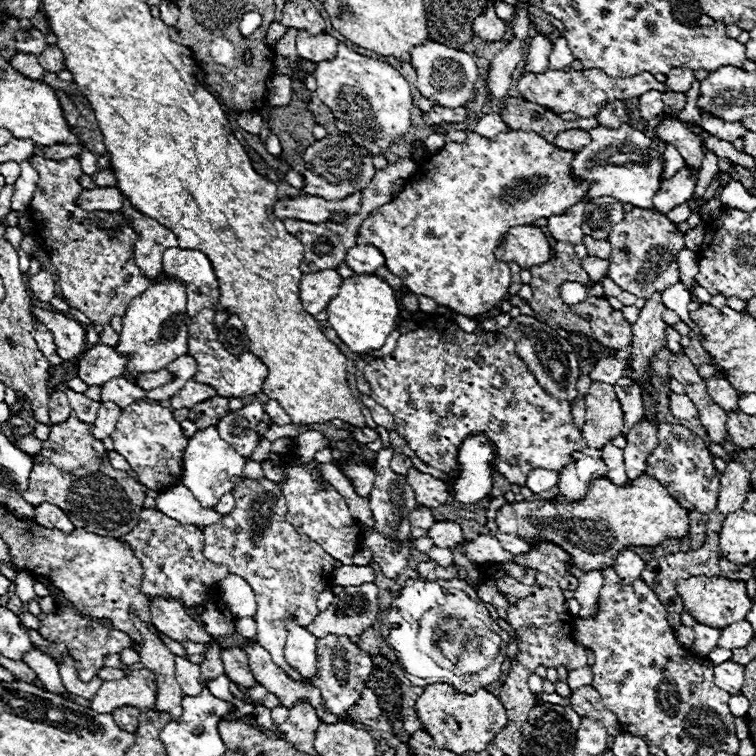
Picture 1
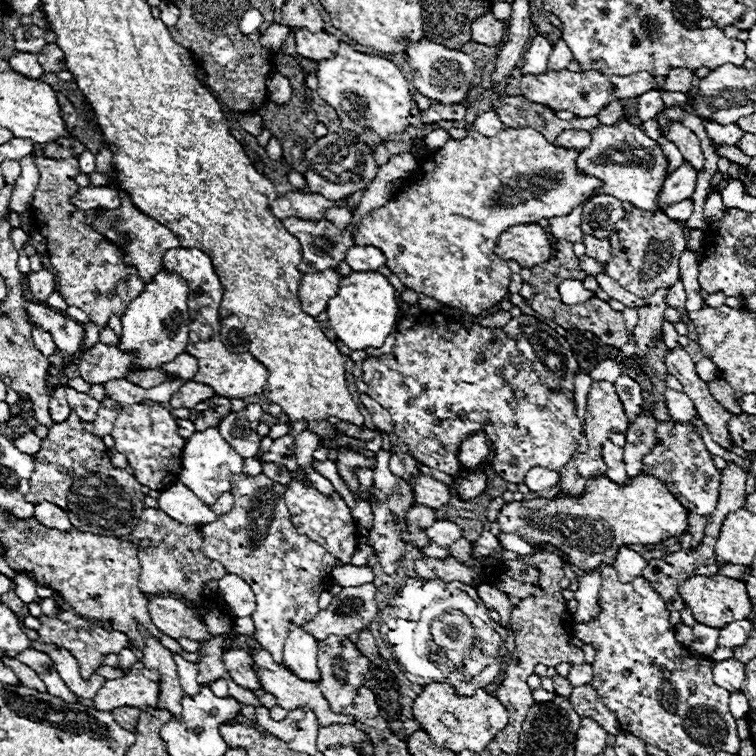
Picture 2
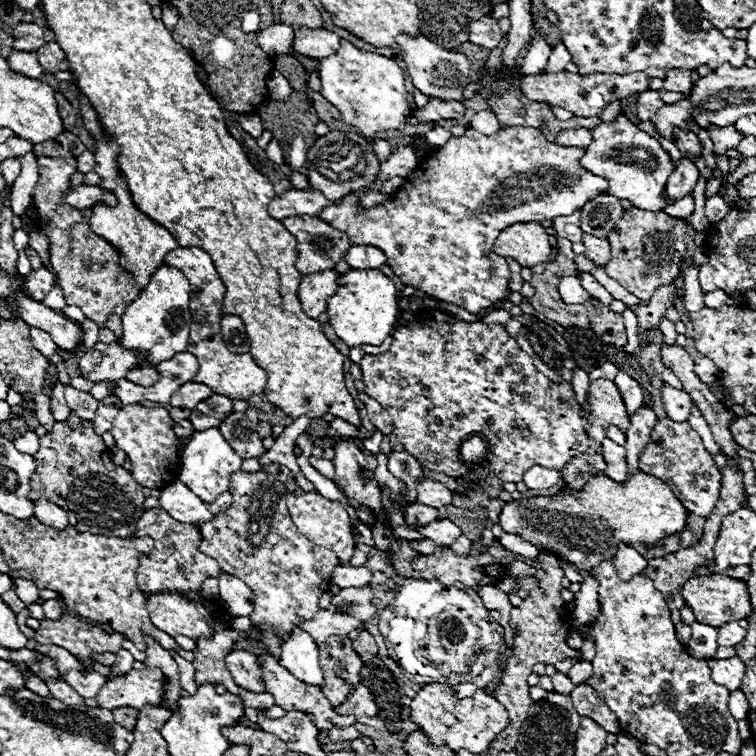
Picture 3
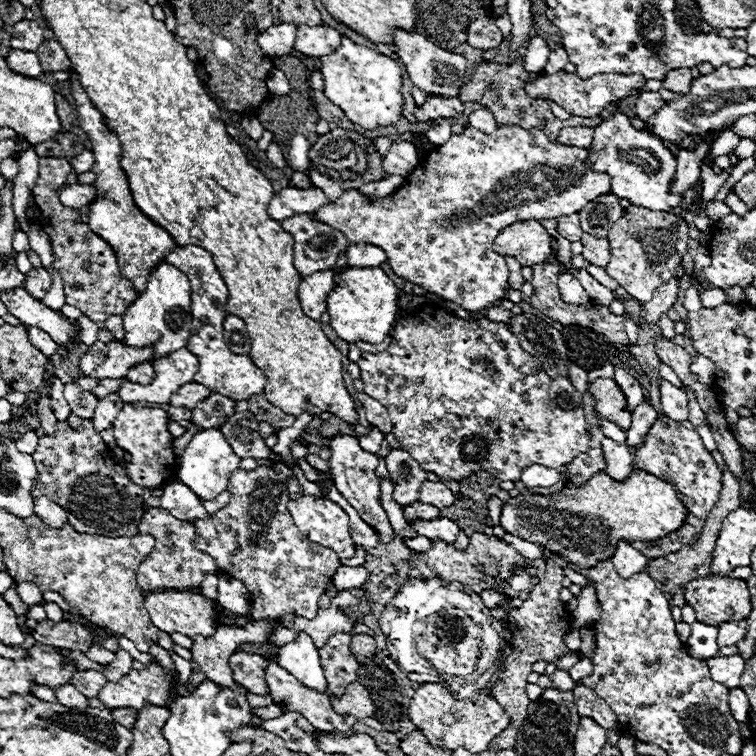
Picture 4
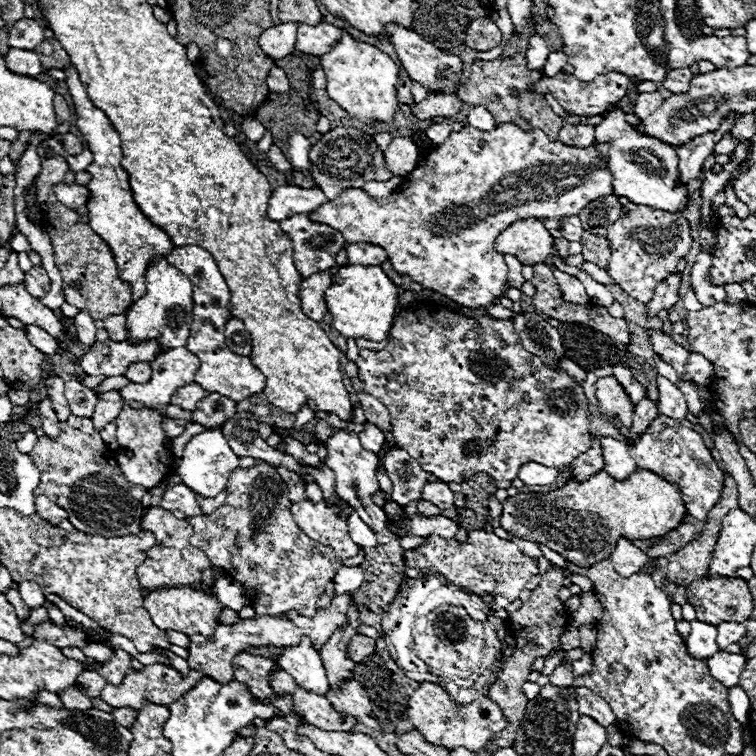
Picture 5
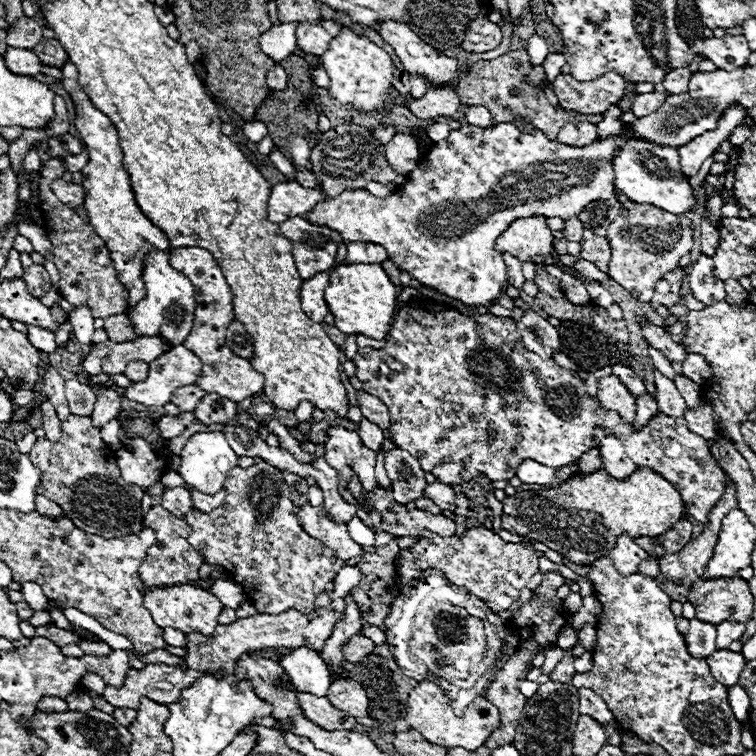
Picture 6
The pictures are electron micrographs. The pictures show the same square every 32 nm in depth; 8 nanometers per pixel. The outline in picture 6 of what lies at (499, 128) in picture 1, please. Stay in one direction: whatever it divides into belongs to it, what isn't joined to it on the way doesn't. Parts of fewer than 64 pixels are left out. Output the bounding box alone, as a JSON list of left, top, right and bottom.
[466,106,492,126]

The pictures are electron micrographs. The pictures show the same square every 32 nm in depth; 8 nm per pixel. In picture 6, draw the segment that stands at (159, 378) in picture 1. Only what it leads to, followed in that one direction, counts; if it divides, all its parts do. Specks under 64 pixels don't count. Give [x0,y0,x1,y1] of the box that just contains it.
[124,362,148,382]

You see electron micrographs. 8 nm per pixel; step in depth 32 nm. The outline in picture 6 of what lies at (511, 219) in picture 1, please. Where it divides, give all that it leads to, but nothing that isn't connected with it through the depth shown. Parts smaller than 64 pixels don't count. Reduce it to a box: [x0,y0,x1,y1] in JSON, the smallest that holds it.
[304,122,618,306]

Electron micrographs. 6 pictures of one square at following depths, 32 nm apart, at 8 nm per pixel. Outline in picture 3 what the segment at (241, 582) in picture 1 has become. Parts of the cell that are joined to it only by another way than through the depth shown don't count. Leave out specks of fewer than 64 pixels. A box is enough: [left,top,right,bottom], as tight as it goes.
[218,574,254,616]

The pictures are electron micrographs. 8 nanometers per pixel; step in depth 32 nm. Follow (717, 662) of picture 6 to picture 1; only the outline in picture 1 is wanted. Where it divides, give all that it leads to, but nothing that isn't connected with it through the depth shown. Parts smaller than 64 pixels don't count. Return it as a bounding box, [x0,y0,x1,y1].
[712,660,744,694]

